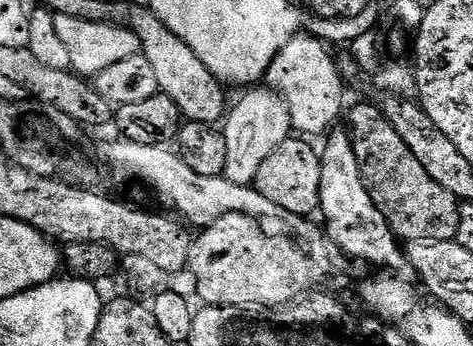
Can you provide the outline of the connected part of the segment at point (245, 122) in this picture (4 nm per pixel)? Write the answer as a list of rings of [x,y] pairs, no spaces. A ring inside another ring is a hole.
[[[252,87],[239,101],[230,105],[221,131],[225,138],[225,170],[223,175],[229,182],[254,185],[261,162],[281,146],[292,135],[291,115],[285,102],[270,87]],[[227,124],[227,125],[226,125]]]

